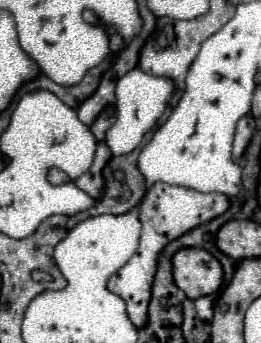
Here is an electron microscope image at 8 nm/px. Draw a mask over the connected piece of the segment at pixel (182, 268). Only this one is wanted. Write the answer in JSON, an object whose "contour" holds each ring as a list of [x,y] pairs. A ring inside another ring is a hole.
{"contour":[[[181,248],[173,256],[173,280],[195,300],[205,294],[213,294],[223,280],[223,270],[217,258],[199,248]]]}

